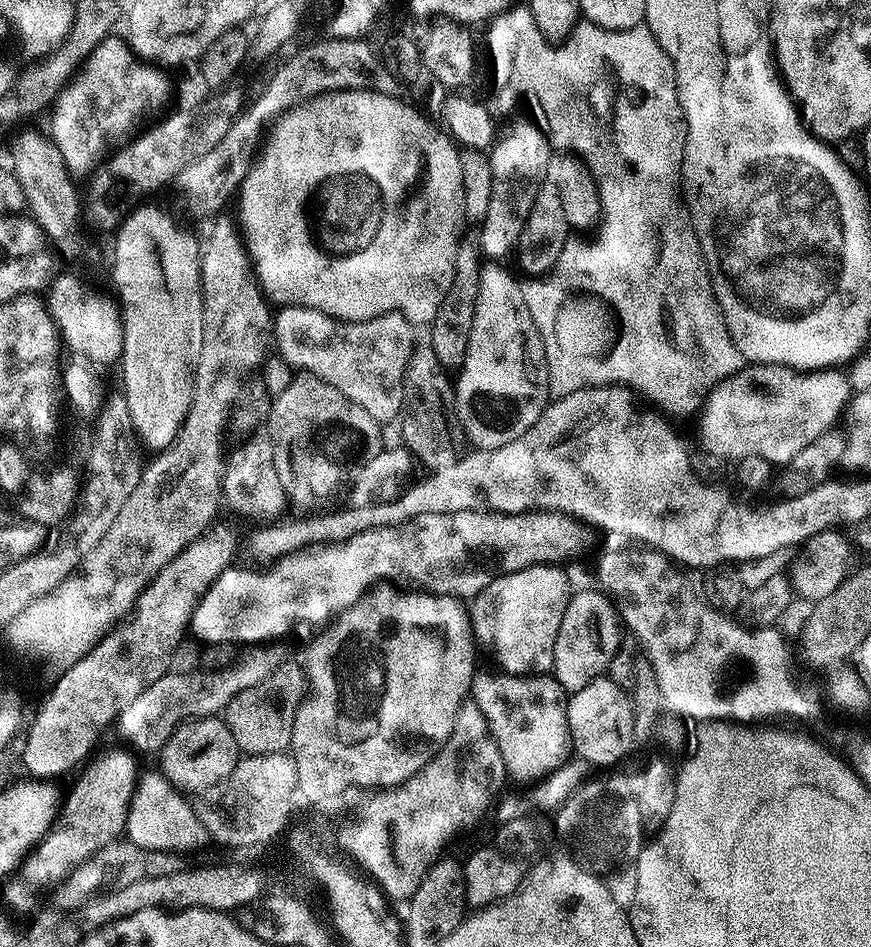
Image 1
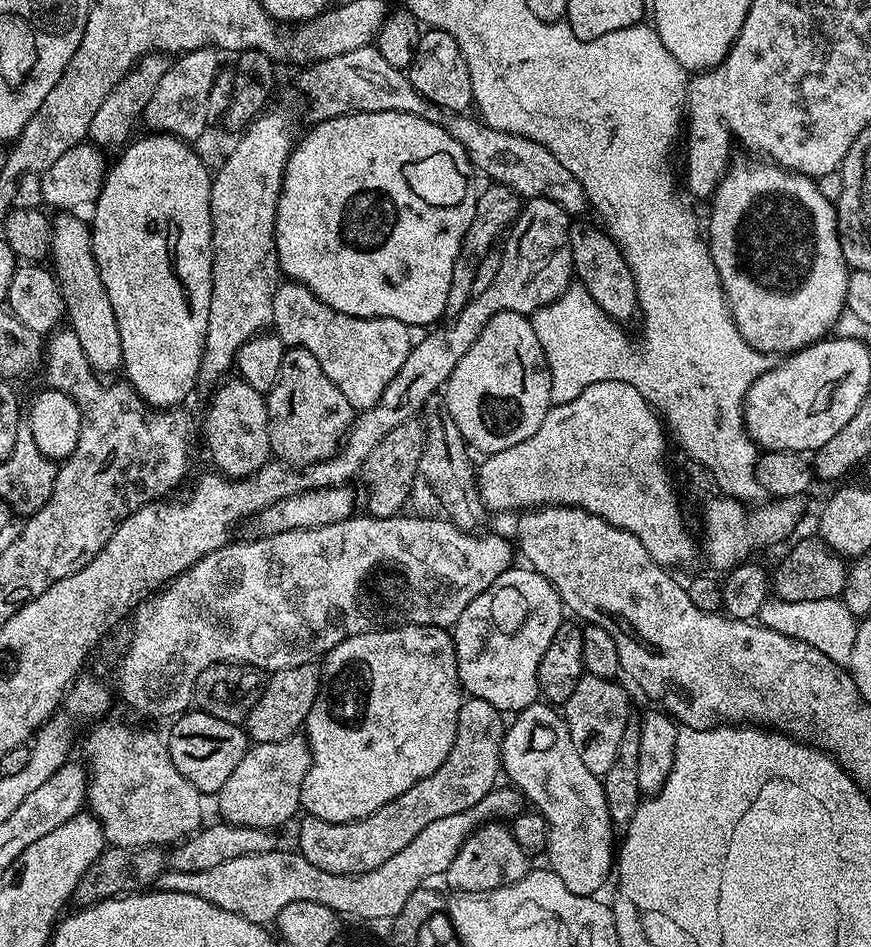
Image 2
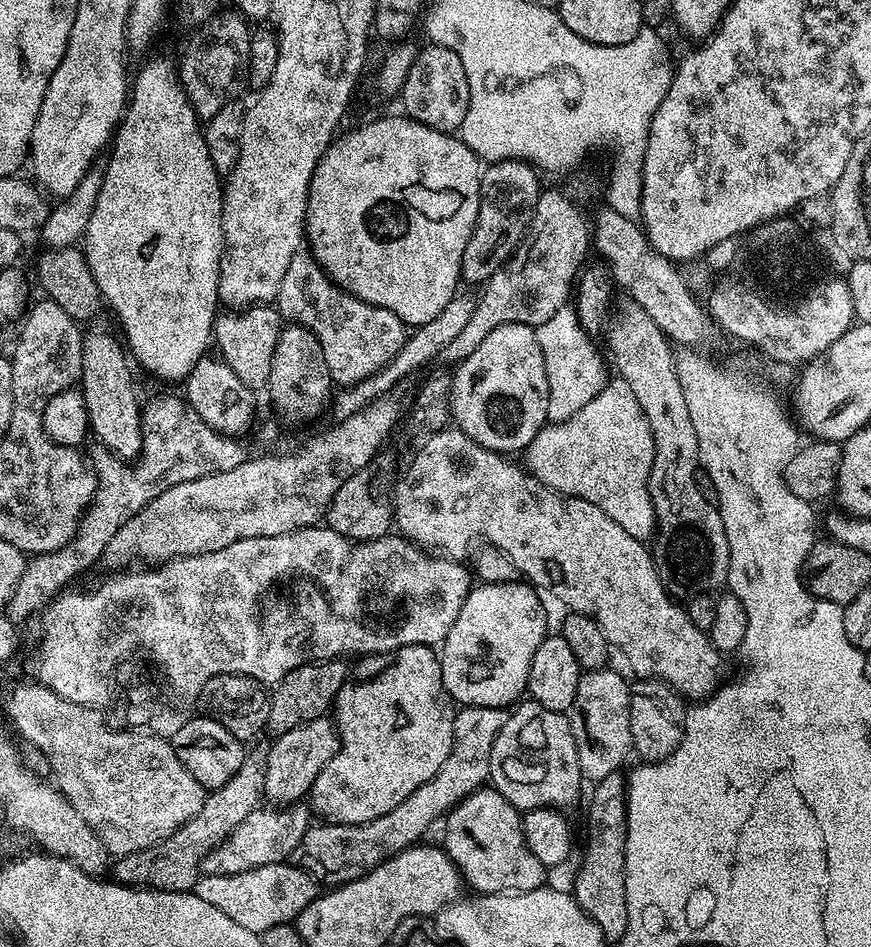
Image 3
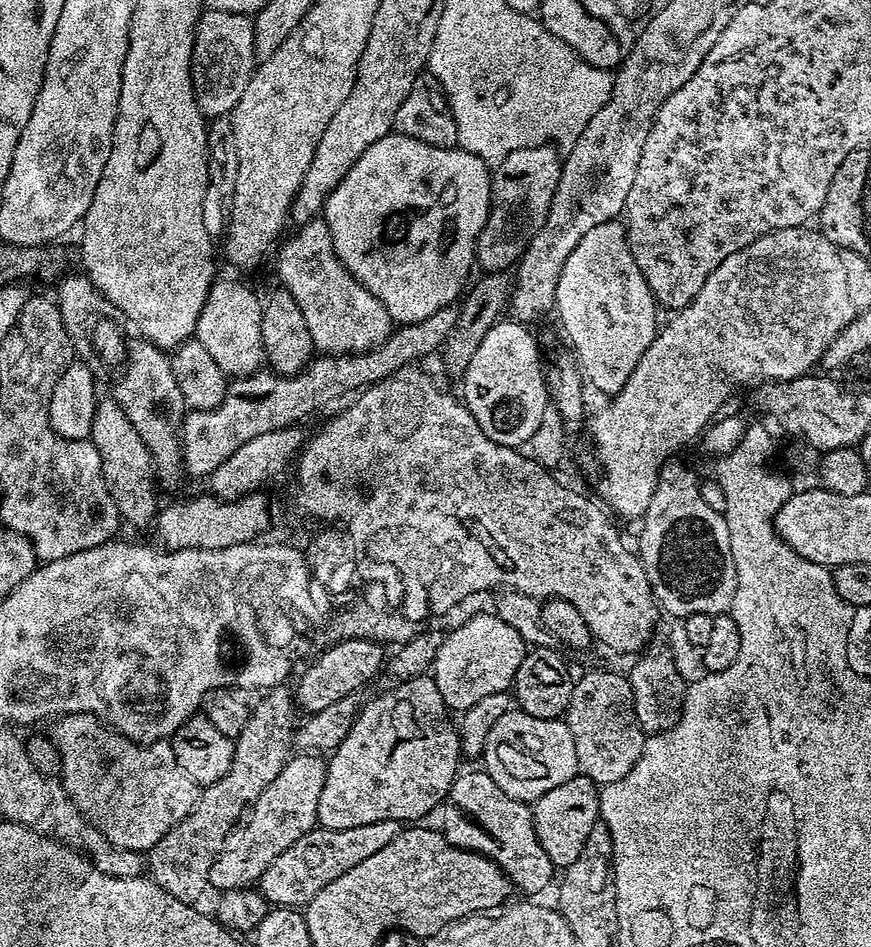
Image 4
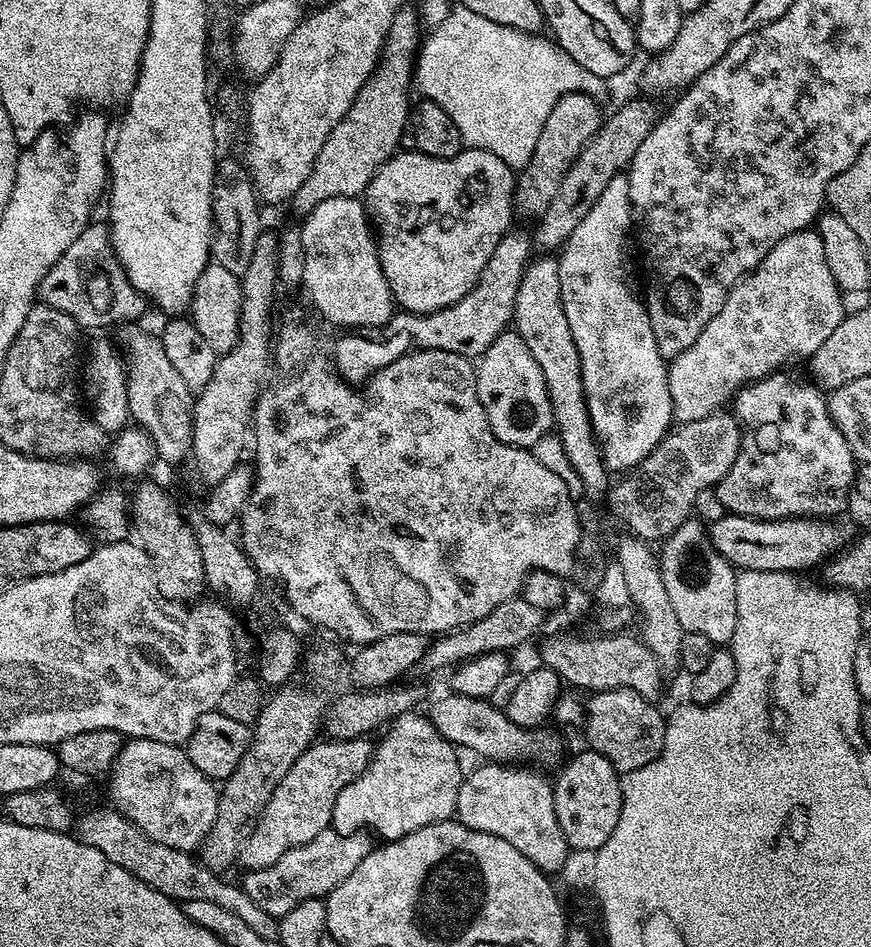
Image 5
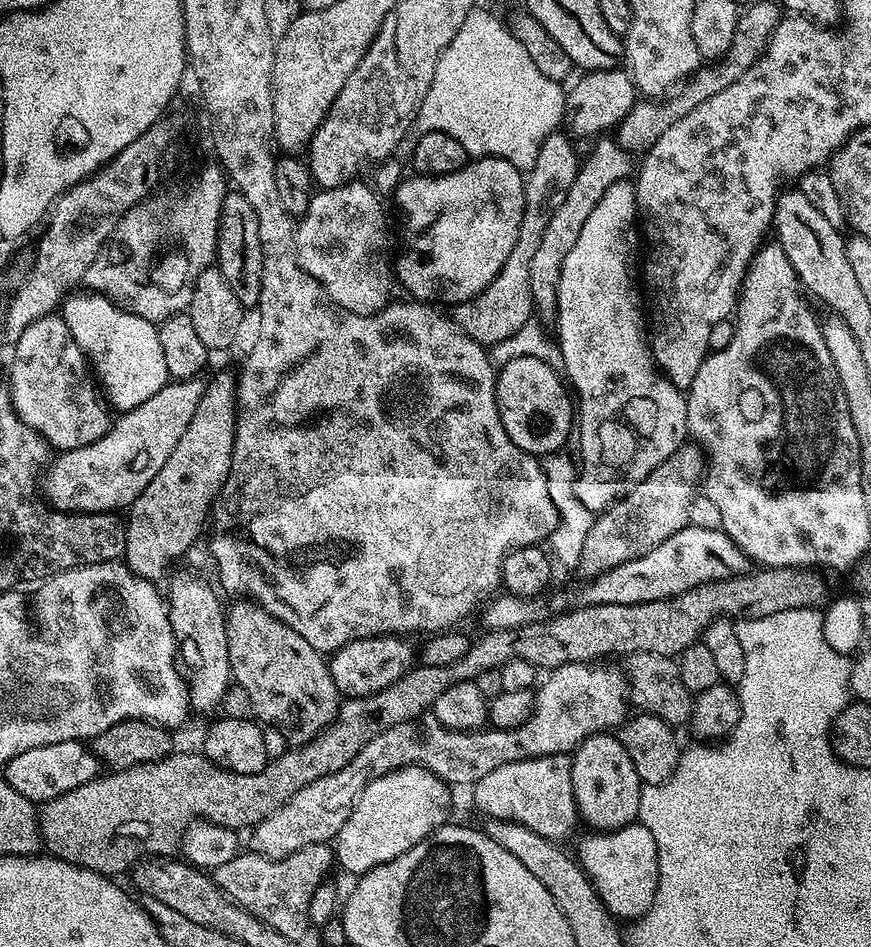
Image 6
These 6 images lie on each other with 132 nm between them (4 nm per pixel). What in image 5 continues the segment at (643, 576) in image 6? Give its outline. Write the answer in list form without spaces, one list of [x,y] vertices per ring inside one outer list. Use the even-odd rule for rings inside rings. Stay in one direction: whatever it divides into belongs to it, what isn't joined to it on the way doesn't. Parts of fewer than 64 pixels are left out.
[[[724,515],[710,524],[712,544],[737,570],[749,568],[763,572],[790,572],[804,574],[807,568],[823,565],[833,554],[845,547],[844,528],[840,522],[828,518],[793,518],[790,520],[752,520],[749,516]]]

